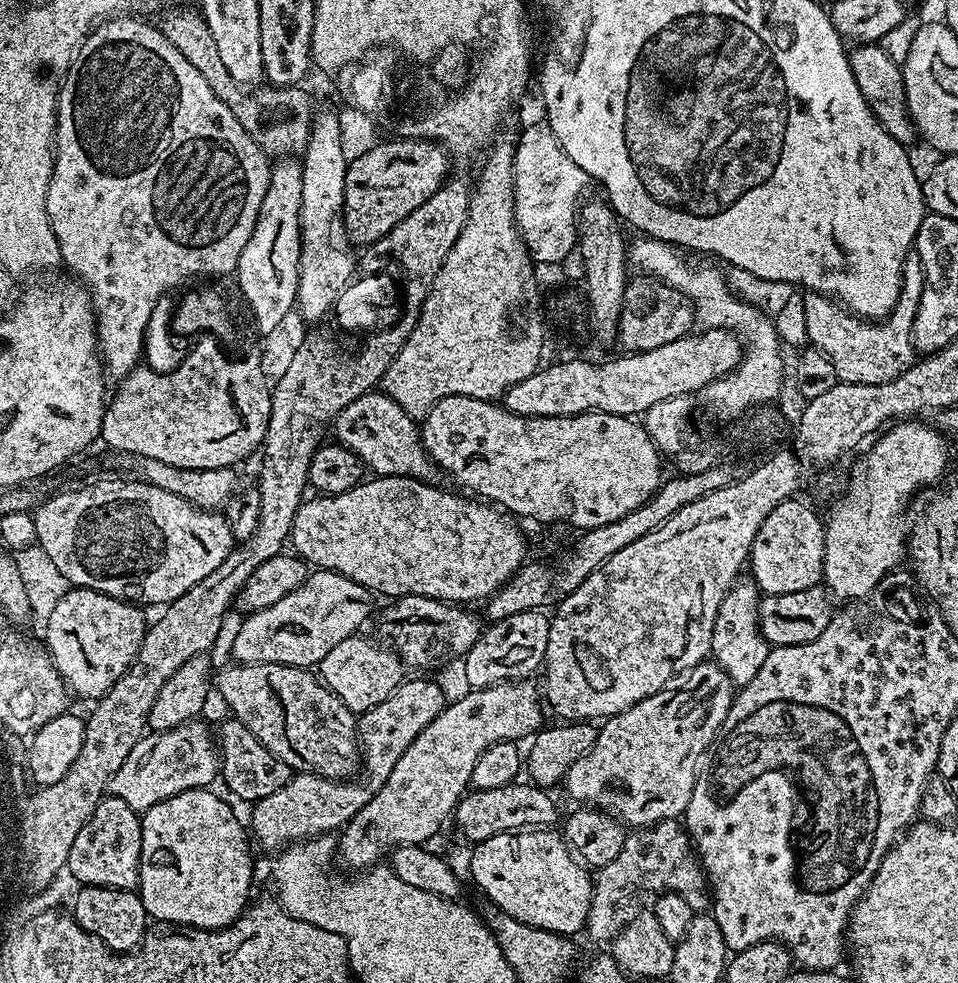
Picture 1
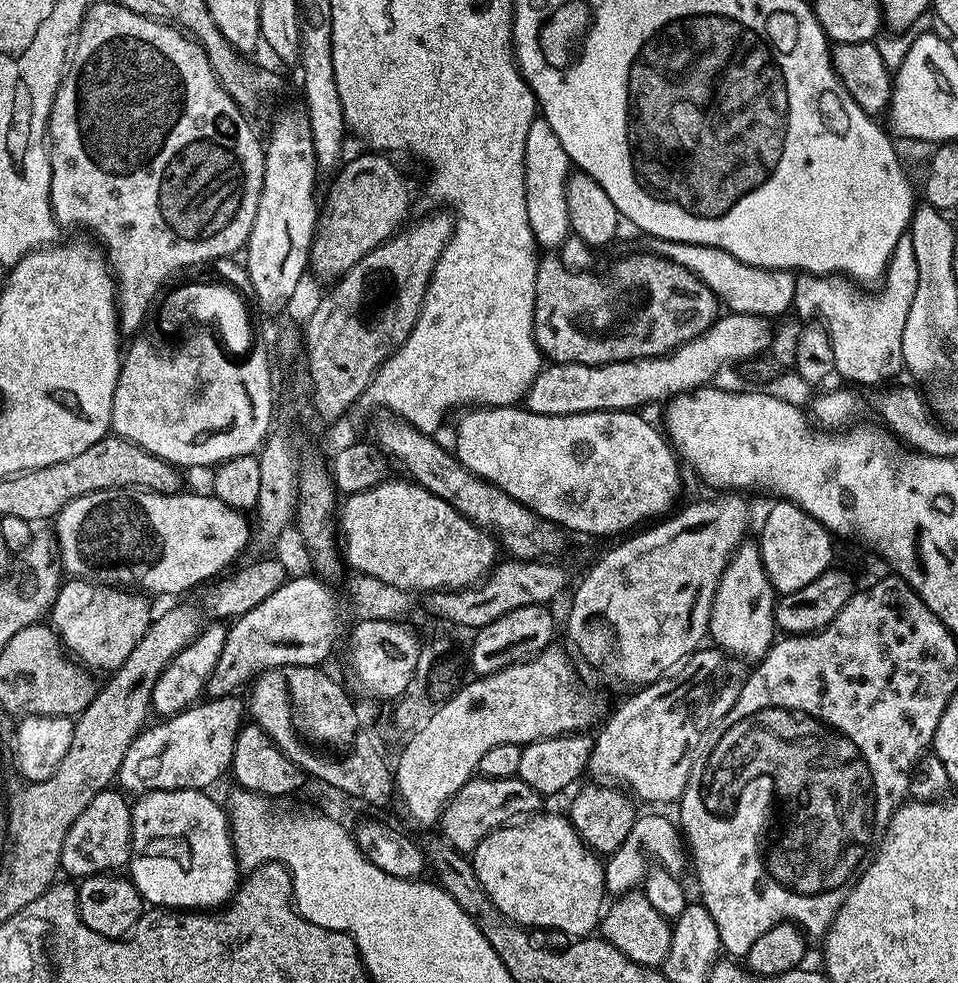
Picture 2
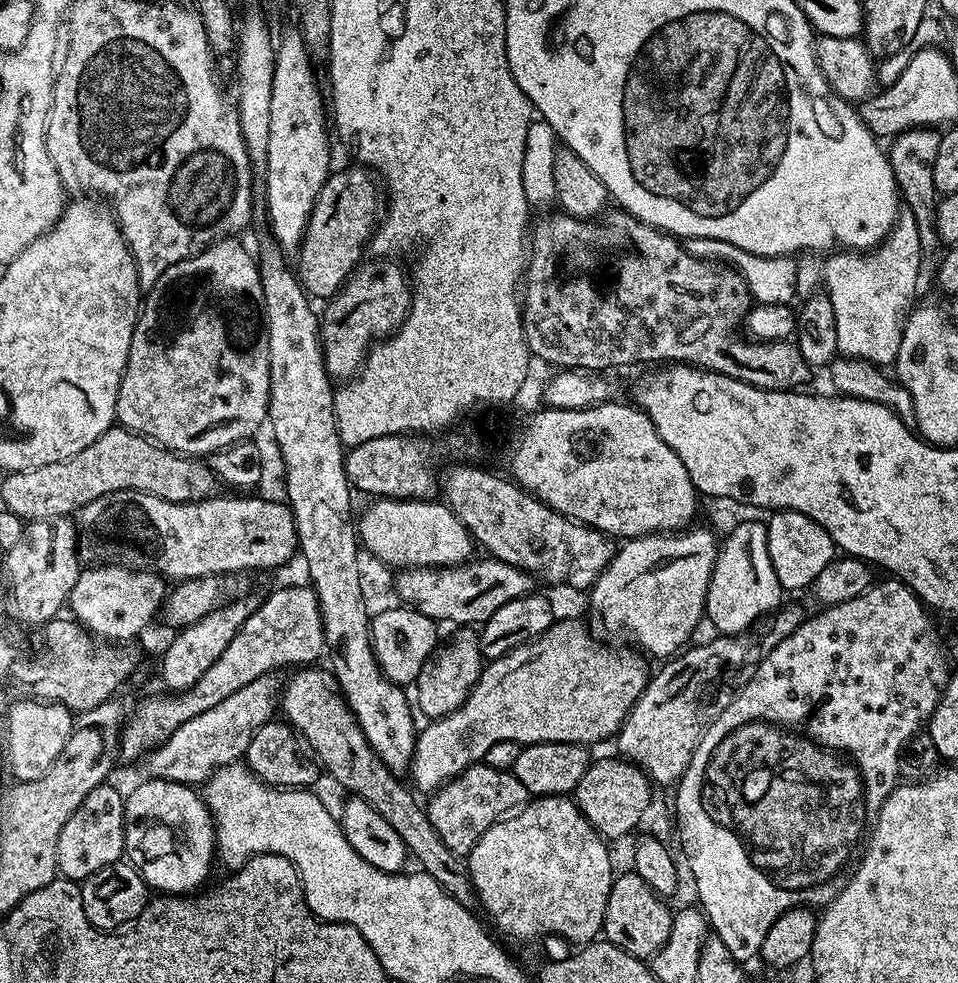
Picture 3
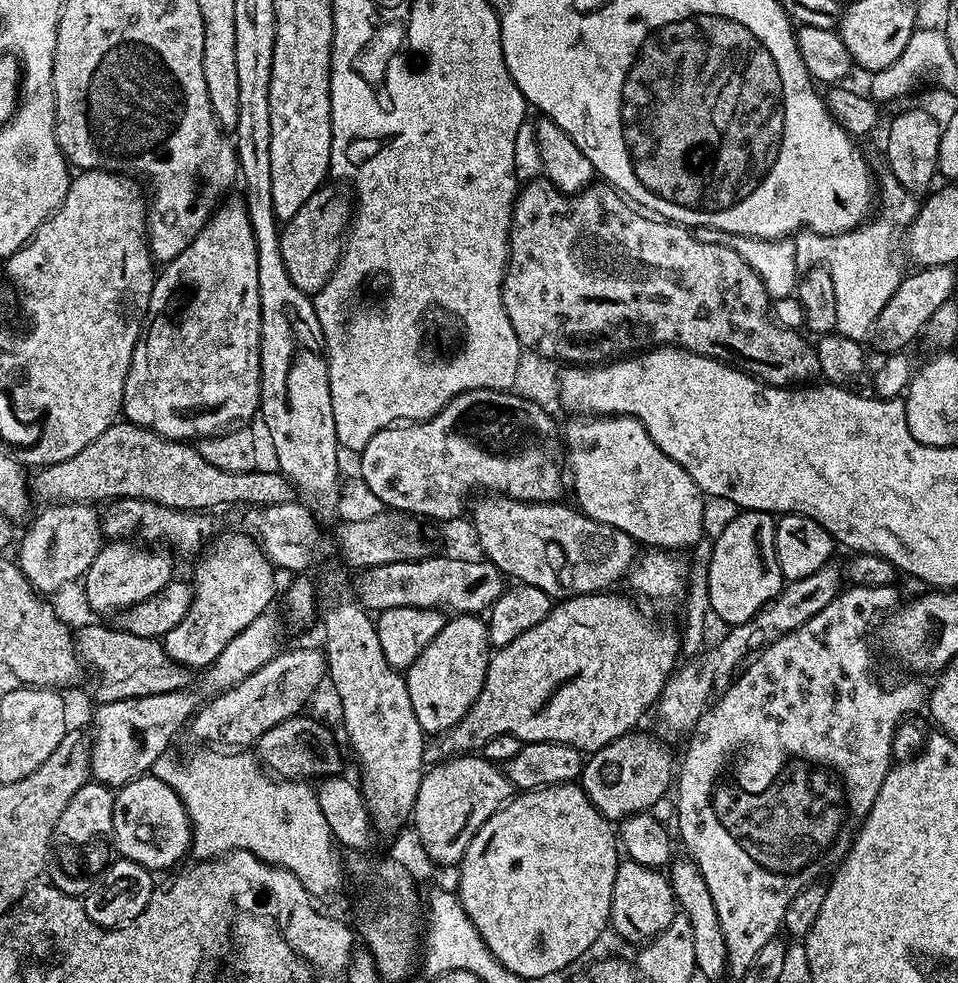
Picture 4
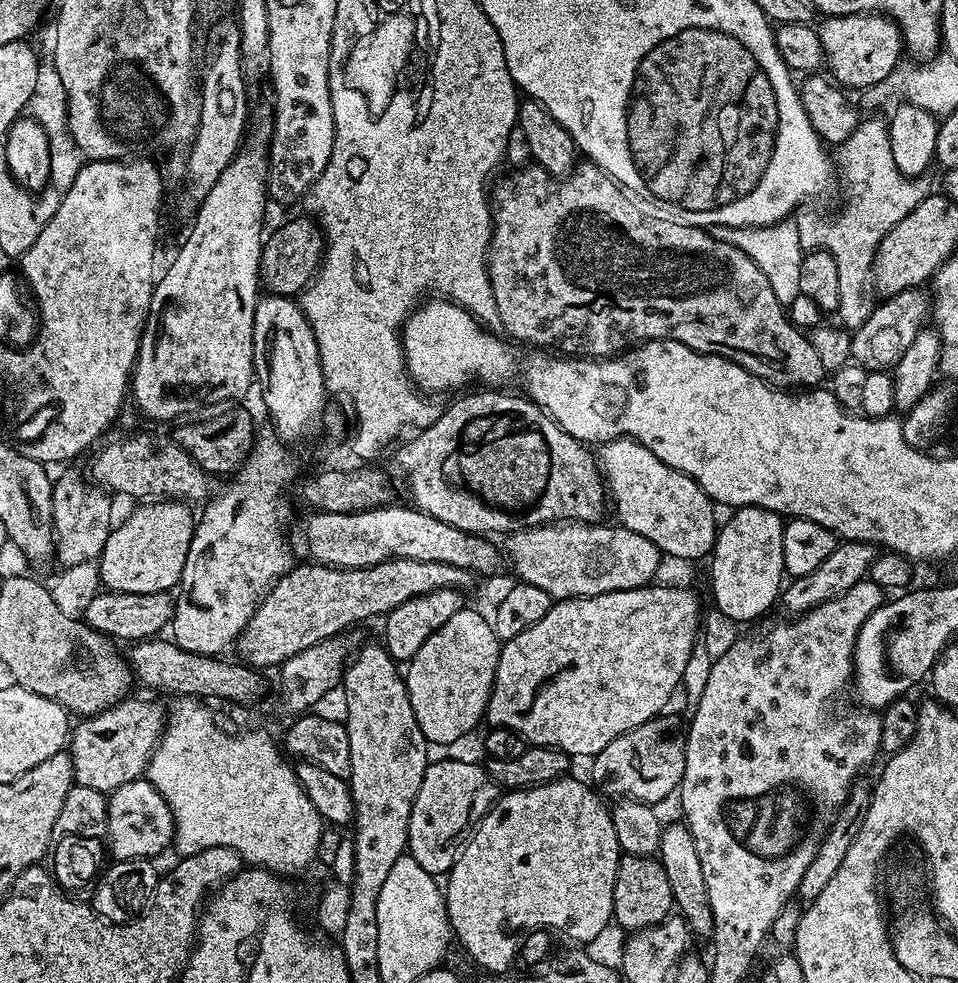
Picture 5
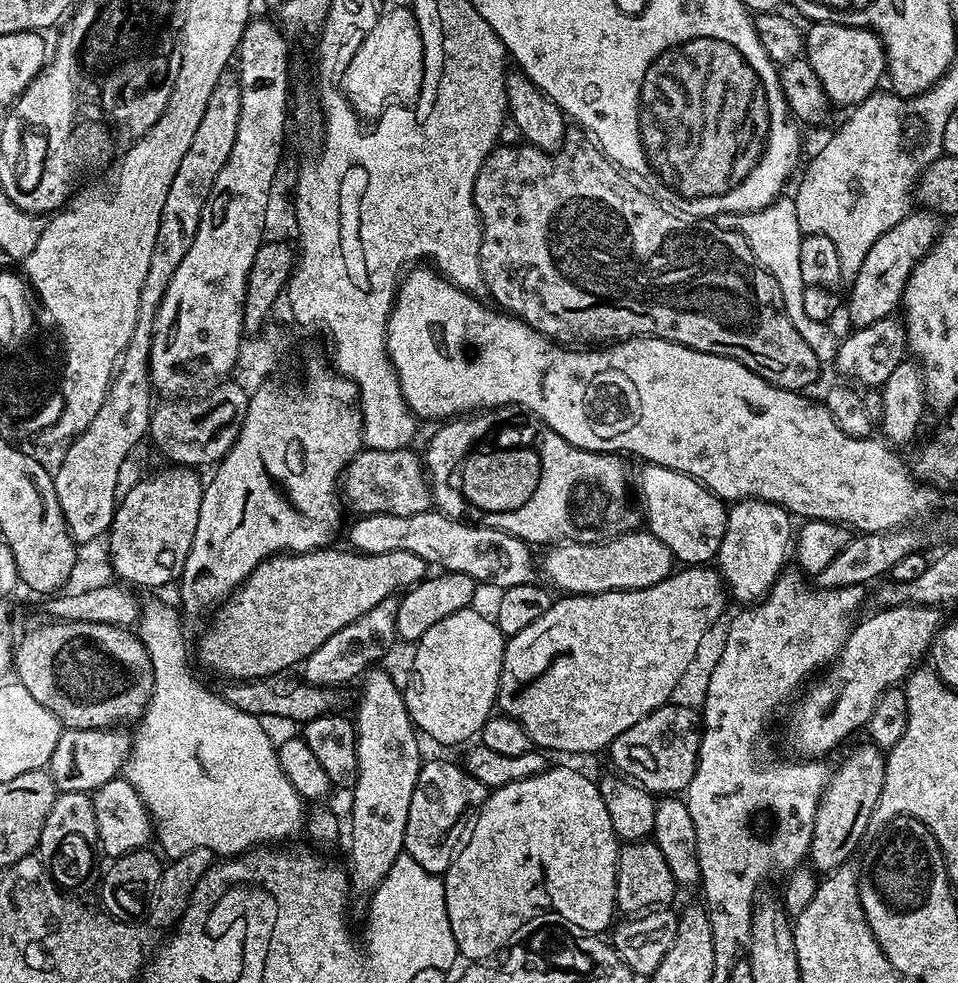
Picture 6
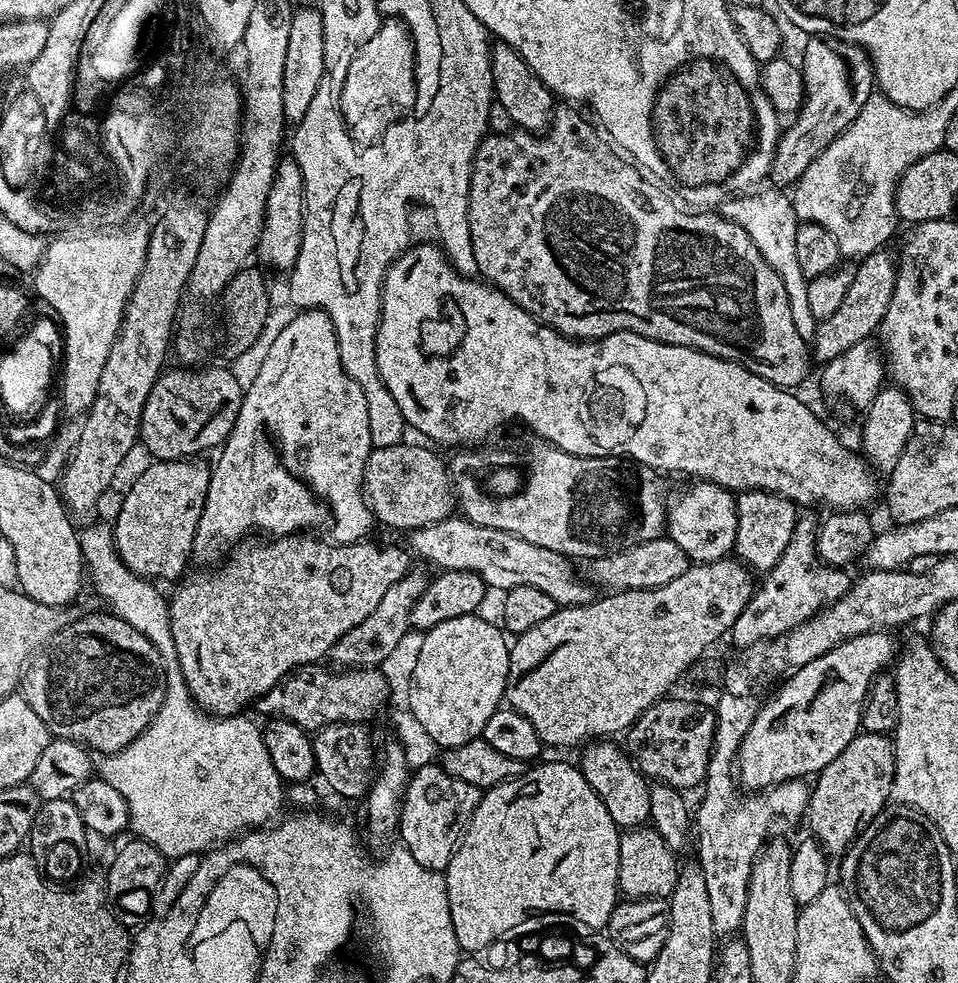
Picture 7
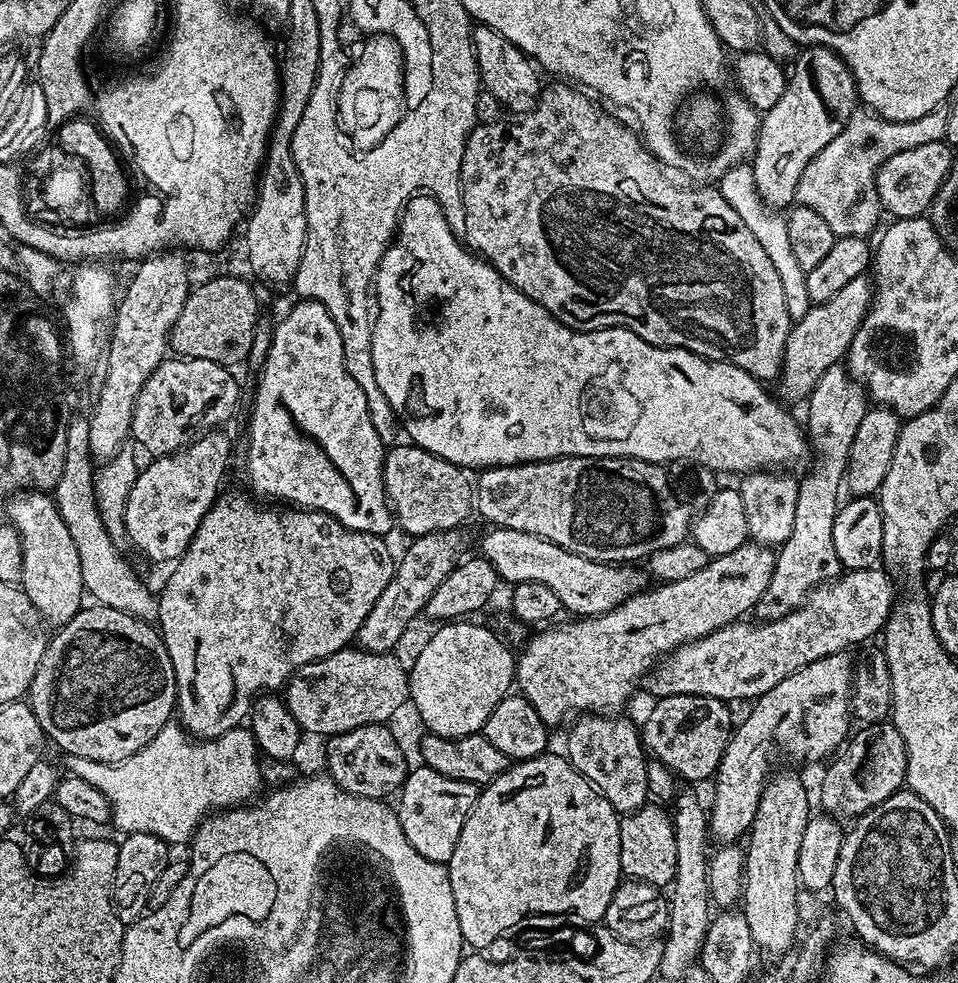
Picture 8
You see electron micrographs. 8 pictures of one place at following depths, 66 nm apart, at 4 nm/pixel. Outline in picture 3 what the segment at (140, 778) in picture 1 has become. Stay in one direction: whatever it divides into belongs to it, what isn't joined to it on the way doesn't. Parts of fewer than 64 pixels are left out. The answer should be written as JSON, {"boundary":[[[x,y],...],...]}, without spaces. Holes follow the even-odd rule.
{"boundary":[[[272,674],[258,678],[250,682],[250,686],[242,686],[242,690],[218,702],[214,710],[206,710],[206,714],[198,714],[198,718],[182,722],[182,726],[178,726],[178,730],[174,730],[163,744],[147,753],[143,761],[147,775],[172,783],[200,786],[217,768],[237,763],[247,753],[250,738],[254,738],[256,731],[275,717],[272,715],[277,715],[282,684],[276,678]]]}

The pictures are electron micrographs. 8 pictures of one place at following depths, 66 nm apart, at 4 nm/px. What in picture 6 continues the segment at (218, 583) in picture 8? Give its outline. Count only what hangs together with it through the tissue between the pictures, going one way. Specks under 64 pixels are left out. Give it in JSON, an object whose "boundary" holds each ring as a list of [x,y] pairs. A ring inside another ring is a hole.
{"boundary":[[[321,546],[311,552],[297,552],[295,554],[274,555],[263,560],[250,575],[248,575],[243,584],[215,609],[216,617],[212,620],[212,625],[205,630],[200,636],[200,660],[212,672],[217,672],[220,676],[229,676],[227,679],[232,682],[242,680],[261,680],[263,676],[278,676],[285,670],[292,670],[295,666],[303,665],[306,657],[314,654],[314,650],[318,650],[318,646],[322,646],[322,642],[326,642],[326,638],[330,638],[330,634],[338,634],[338,630],[342,630],[342,626],[350,626],[350,622],[354,622],[354,618],[362,618],[362,614],[366,614],[370,610],[374,610],[374,606],[378,606],[378,602],[382,602],[387,596],[396,596],[401,590],[407,590],[413,584],[419,584],[421,580],[429,575],[430,566],[422,558],[418,558],[418,554],[410,554],[406,550],[394,550],[386,554],[366,554],[355,550],[347,550],[343,552],[337,546]]]}

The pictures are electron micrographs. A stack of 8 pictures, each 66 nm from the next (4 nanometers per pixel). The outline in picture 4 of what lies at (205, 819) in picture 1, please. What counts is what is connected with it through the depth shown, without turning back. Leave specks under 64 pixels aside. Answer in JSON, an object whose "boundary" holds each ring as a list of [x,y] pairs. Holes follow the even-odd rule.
{"boundary":[[[151,774],[139,776],[117,789],[112,835],[115,849],[123,859],[137,861],[152,872],[182,859],[191,849],[194,838],[188,809],[177,792]]]}

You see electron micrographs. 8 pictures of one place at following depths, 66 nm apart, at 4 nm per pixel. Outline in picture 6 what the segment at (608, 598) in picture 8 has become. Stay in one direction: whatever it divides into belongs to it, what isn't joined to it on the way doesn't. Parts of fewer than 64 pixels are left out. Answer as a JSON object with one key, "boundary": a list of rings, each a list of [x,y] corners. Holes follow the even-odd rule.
{"boundary":[[[429,510],[422,513],[411,514],[410,517],[399,517],[398,514],[374,513],[372,515],[361,515],[352,524],[348,532],[348,540],[353,549],[366,554],[386,554],[394,550],[406,550],[410,554],[418,554],[429,566],[446,572],[457,572],[458,574],[470,574],[481,585],[493,584],[496,590],[503,590],[510,586],[522,586],[523,584],[534,584],[538,580],[538,564],[532,561],[533,549],[512,536],[497,528],[487,528],[481,524],[455,520],[453,516],[445,516],[439,510]]]}

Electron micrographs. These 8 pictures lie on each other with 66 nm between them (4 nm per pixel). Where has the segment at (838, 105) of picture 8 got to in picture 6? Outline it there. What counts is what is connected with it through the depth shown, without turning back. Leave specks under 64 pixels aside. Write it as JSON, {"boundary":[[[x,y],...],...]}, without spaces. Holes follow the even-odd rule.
{"boundary":[[[816,22],[806,32],[806,59],[809,66],[818,74],[818,82],[824,84],[824,92],[833,105],[848,104],[855,106],[861,104],[871,92],[881,87],[880,79],[886,76],[886,57],[884,43],[871,28],[855,28],[849,24],[835,24],[834,22]]]}

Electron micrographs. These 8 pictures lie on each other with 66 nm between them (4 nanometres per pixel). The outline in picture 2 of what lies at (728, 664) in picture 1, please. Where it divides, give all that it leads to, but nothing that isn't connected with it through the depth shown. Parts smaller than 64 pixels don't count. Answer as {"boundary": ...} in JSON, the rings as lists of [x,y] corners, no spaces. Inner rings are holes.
{"boundary":[[[745,539],[730,558],[710,610],[708,636],[715,647],[738,660],[759,662],[774,643],[774,589],[762,566],[762,554],[755,539]],[[752,660],[752,661],[751,661]]]}

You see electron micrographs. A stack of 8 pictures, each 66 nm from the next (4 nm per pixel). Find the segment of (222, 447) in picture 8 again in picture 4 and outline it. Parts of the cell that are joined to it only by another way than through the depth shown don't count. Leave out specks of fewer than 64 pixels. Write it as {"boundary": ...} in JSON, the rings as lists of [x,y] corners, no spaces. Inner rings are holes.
{"boundary":[[[117,539],[105,543],[84,573],[82,581],[86,598],[96,614],[112,612],[115,608],[127,610],[132,605],[158,594],[173,580],[172,560],[167,556],[167,551],[139,552],[132,544],[135,543]]]}

